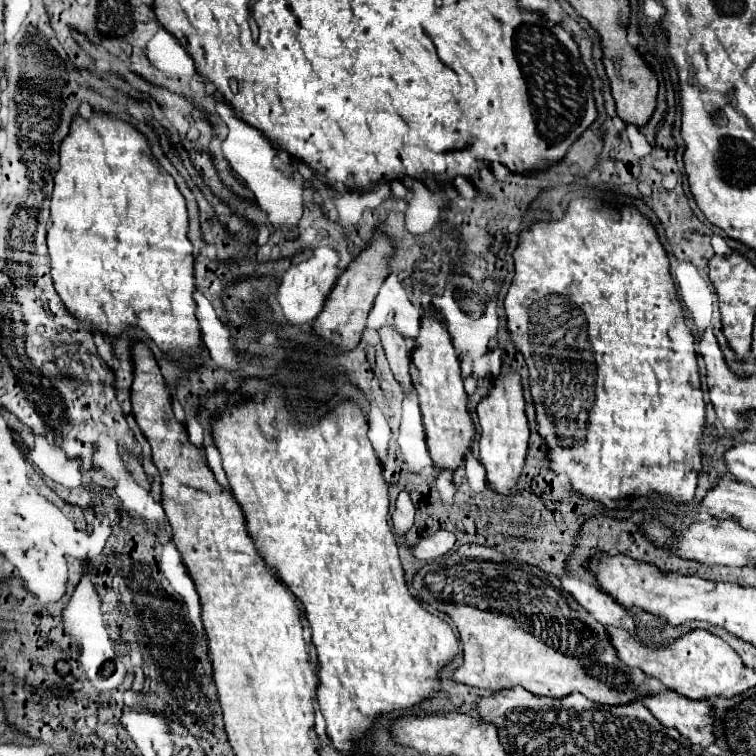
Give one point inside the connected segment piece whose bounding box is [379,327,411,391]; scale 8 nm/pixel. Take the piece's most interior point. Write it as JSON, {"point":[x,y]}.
{"point":[395,351]}

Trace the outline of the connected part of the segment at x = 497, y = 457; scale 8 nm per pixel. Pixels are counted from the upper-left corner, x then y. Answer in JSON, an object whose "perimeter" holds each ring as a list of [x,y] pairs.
{"perimeter":[[[503,371],[499,375],[499,379],[491,385],[489,395],[477,405],[477,415],[481,421],[479,453],[481,453],[481,463],[485,467],[487,485],[493,491],[507,497],[507,495],[511,495],[511,491],[517,485],[517,479],[523,471],[525,455],[527,455],[527,443],[529,443],[525,399],[523,399],[519,375]]]}

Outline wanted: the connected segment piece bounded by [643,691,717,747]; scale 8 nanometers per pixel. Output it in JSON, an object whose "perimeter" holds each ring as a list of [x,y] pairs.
{"perimeter":[[[673,691],[645,697],[643,703],[665,725],[679,729],[691,743],[709,747],[715,743],[713,701],[691,701]]]}

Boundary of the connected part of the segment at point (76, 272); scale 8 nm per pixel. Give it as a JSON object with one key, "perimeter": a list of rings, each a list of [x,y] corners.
{"perimeter":[[[93,111],[91,119],[75,117],[71,123],[71,133],[61,143],[61,167],[55,175],[55,189],[51,195],[51,227],[47,231],[47,245],[49,245],[49,257],[51,257],[51,277],[55,291],[59,293],[63,305],[67,311],[89,327],[91,333],[103,333],[109,341],[119,339],[129,327],[139,327],[145,331],[145,335],[155,341],[155,345],[161,349],[163,355],[173,357],[181,361],[183,357],[197,357],[201,353],[201,329],[199,321],[195,317],[195,277],[193,277],[193,253],[191,253],[191,241],[187,239],[187,209],[185,199],[175,187],[175,181],[171,175],[163,171],[163,167],[153,159],[151,147],[147,139],[129,123],[111,119],[105,113]]]}

